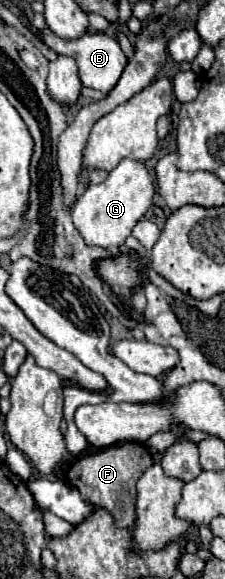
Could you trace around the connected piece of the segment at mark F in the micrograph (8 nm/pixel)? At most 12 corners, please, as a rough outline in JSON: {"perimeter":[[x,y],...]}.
{"perimeter":[[142,444],[90,450],[68,482],[118,526],[132,526],[136,482],[154,458]]}

